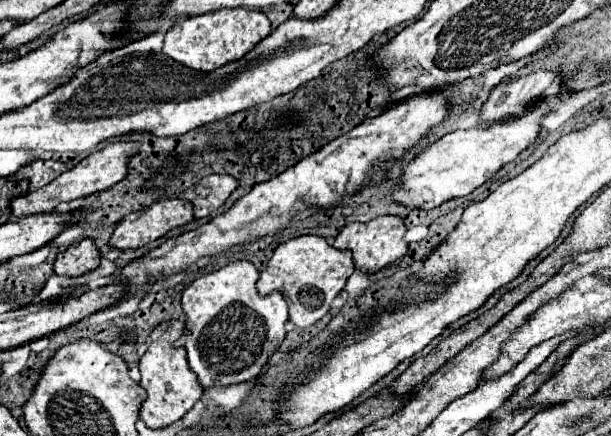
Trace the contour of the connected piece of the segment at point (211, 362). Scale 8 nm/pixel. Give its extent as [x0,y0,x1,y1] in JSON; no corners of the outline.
[176,260,288,388]

